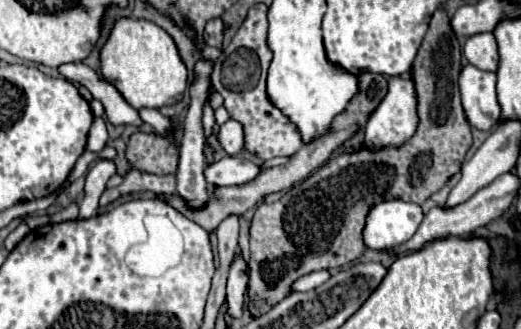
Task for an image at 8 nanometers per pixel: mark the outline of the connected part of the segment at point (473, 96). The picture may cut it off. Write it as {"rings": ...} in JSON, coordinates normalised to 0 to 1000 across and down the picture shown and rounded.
{"rings":[[[893,198],[881,234],[885,307],[893,331],[893,356],[904,386],[923,398],[942,398],[958,368],[962,325],[954,319],[950,283],[954,234],[950,222],[923,216],[908,198]]]}

